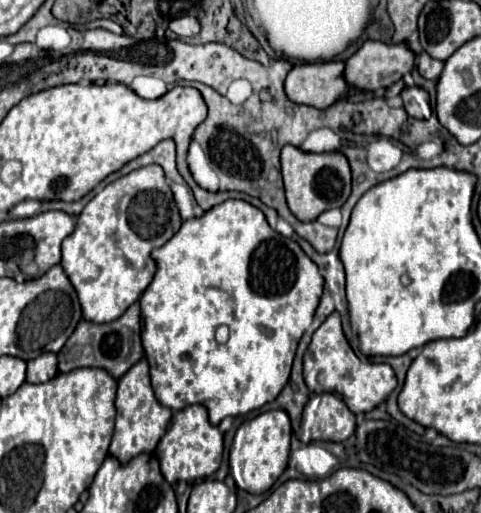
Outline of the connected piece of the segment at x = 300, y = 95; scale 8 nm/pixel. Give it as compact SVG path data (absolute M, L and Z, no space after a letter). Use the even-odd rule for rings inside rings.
M326 61L326 63L304 63L296 65L286 77L286 93L294 103L312 105L318 109L326 109L334 105L342 95L350 89L348 81L344 79L344 63L342 61Z

